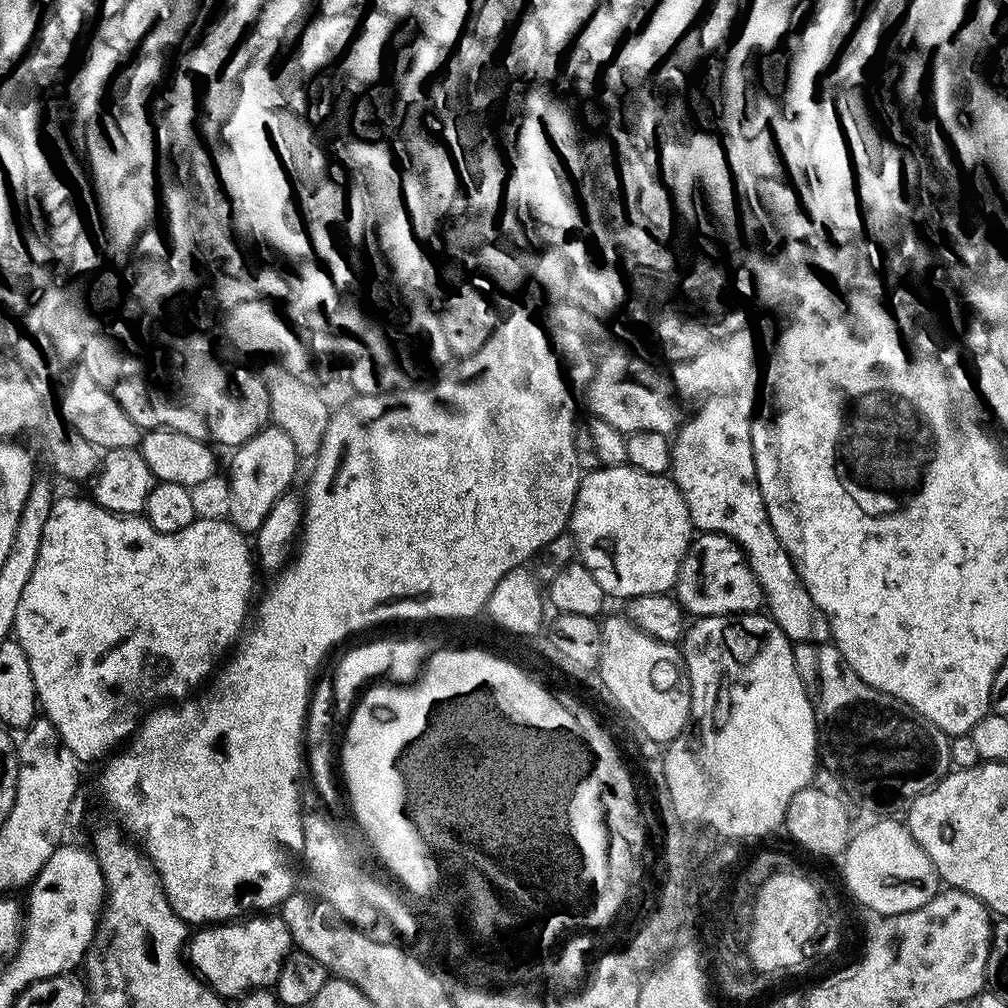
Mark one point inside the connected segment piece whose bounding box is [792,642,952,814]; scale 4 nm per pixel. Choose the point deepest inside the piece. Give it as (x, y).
(885, 755)

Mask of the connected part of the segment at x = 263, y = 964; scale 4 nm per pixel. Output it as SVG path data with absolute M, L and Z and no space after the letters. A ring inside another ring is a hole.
M252 914L231 922L199 929L191 937L186 952L193 969L219 996L243 997L253 990L275 985L286 958L294 950L292 935L279 914Z

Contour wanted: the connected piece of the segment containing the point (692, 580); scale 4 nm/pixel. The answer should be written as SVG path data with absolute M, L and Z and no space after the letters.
M700 532L688 545L674 595L680 601L680 607L692 618L760 612L764 604L764 592L744 552L731 538L720 532Z

